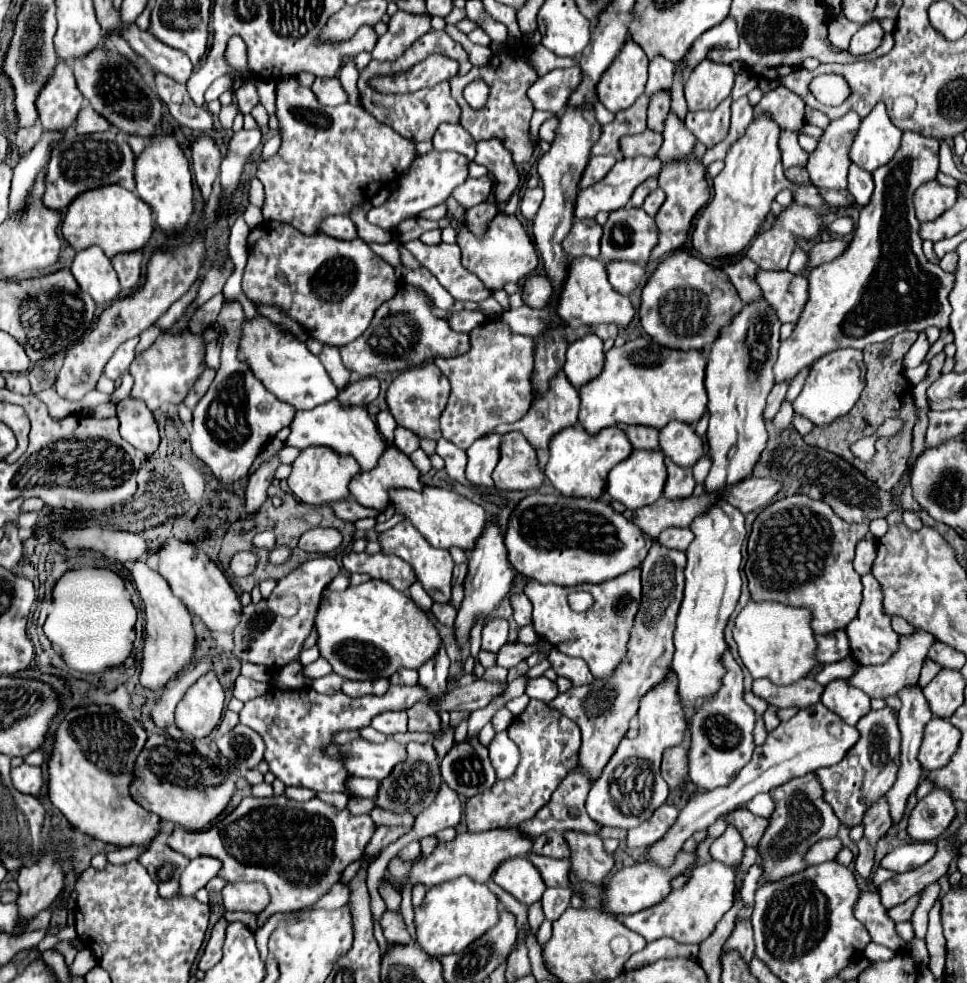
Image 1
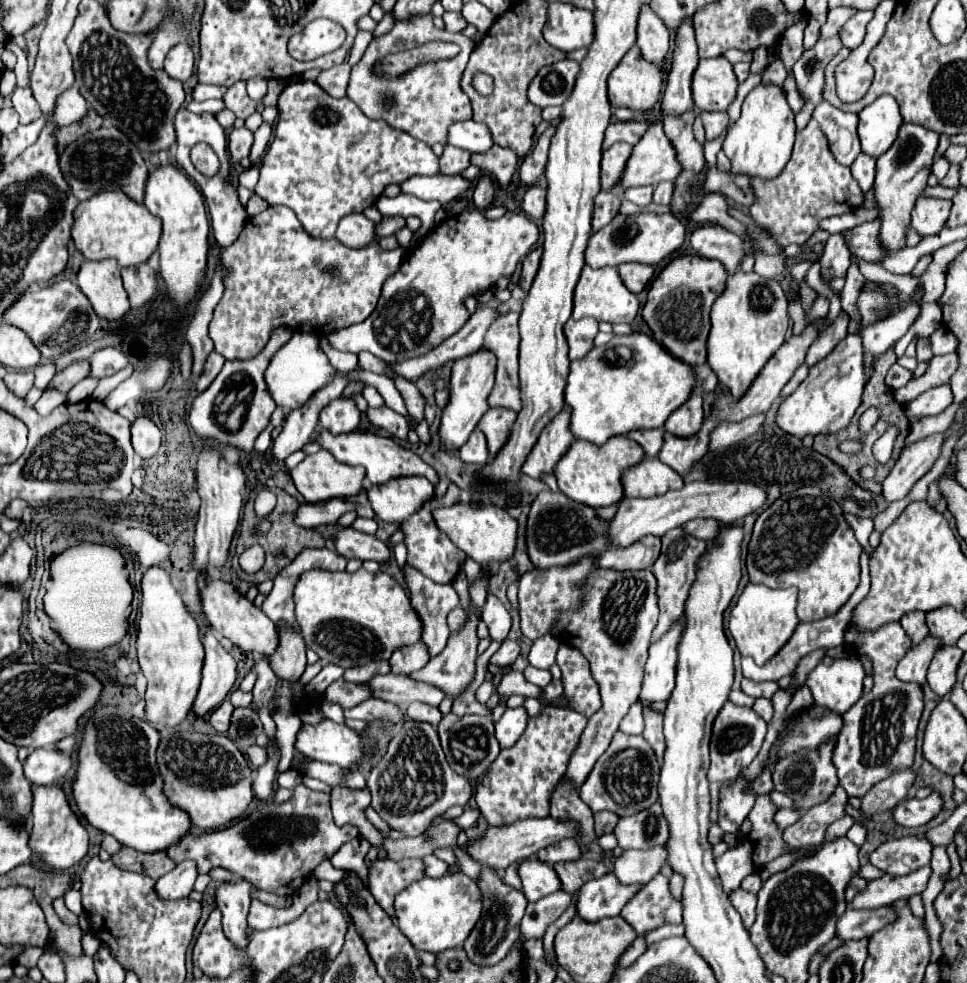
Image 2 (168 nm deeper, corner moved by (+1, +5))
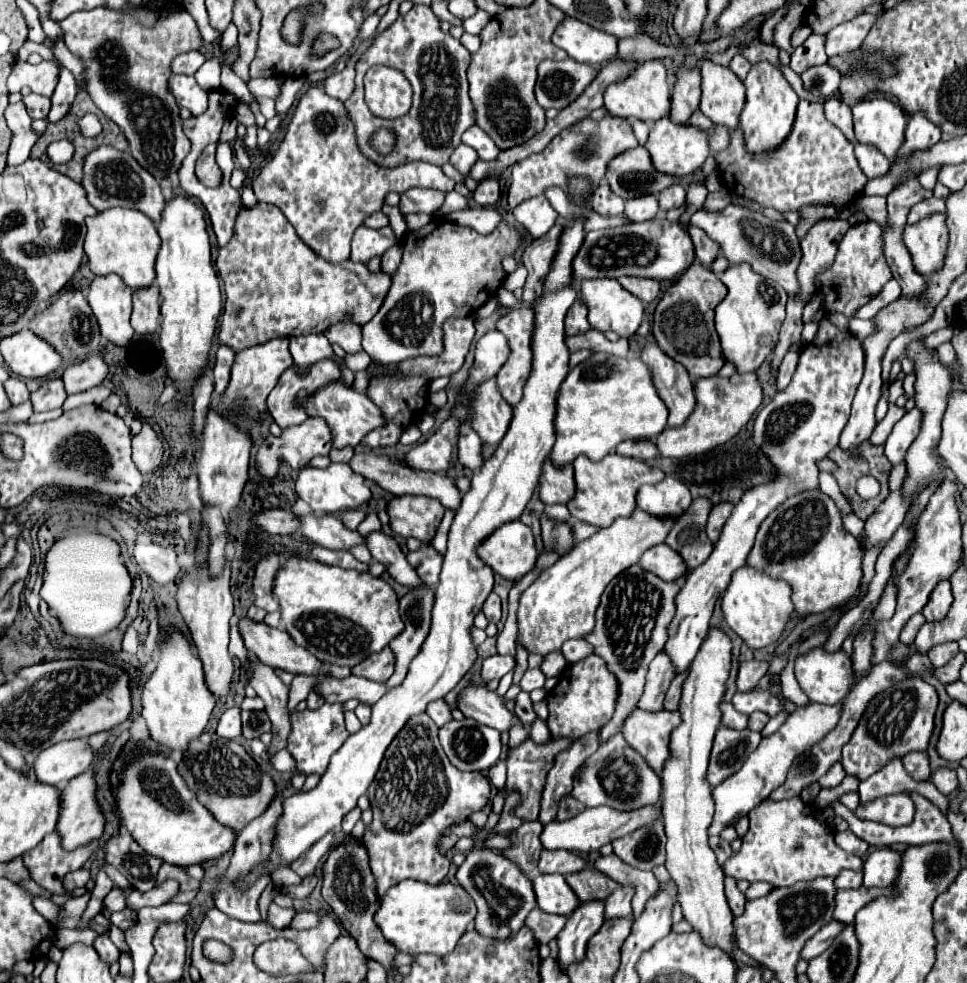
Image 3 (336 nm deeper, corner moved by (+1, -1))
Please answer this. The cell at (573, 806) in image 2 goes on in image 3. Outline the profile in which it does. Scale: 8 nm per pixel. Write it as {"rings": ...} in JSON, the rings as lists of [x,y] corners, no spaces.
{"rings":[[[586,733],[586,737],[574,739],[574,743],[564,749],[564,753],[556,755],[556,761],[552,769],[548,771],[542,801],[540,801],[540,815],[538,821],[542,825],[548,825],[556,817],[558,801],[572,791],[572,779],[574,773],[584,765],[584,761],[600,747],[598,733]]]}

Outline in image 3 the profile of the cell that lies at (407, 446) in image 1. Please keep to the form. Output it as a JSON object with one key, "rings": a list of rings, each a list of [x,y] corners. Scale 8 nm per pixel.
{"rings":[[[342,379],[322,385],[320,389],[312,391],[312,393],[300,393],[296,403],[302,405],[310,417],[322,417],[328,423],[334,449],[356,447],[366,433],[370,433],[372,429],[376,429],[384,423],[380,409],[364,393],[358,393],[354,387],[346,385],[346,381],[342,381]]]}

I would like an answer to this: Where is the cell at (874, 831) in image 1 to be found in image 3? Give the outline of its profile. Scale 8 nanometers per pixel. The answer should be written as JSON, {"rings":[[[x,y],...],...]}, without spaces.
{"rings":[[[906,753],[904,755],[904,767],[916,781],[926,781],[930,777],[930,759],[928,753]]]}

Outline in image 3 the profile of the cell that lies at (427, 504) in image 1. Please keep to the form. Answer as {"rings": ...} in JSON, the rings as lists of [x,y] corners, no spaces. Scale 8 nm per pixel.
{"rings":[[[512,521],[496,529],[478,549],[480,557],[508,581],[522,579],[534,569],[538,551],[534,535],[522,521]]]}

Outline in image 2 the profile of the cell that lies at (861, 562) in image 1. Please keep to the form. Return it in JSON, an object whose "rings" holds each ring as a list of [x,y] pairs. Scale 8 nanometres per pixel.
{"rings":[[[846,515],[846,521],[848,521],[850,527],[854,529],[854,535],[856,535],[858,543],[864,547],[864,551],[866,551],[866,553],[872,553],[872,547],[870,547],[870,543],[868,543],[868,537],[870,537],[870,533],[872,533],[872,529],[874,529],[872,519],[860,519],[860,517],[854,517],[854,515]]]}

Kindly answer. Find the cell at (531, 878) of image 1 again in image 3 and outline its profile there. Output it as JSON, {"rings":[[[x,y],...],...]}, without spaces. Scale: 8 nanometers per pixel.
{"rings":[[[536,875],[532,883],[534,883],[538,907],[546,913],[568,917],[580,905],[580,899],[576,897],[576,893],[560,875]]]}

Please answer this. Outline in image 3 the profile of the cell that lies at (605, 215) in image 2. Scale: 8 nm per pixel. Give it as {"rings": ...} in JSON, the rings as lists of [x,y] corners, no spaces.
{"rings":[[[602,183],[594,191],[594,195],[590,199],[590,207],[596,213],[600,213],[600,215],[622,215],[624,201],[612,193],[612,189],[610,189],[608,183]]]}

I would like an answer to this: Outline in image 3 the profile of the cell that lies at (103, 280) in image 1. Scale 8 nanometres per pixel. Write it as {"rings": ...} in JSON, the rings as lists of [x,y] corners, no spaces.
{"rings":[[[118,275],[96,277],[90,285],[88,303],[98,319],[102,337],[106,341],[122,347],[132,339],[132,289],[124,285]]]}

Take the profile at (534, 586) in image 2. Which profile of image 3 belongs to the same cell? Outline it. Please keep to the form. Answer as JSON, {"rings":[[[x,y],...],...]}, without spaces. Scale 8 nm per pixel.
{"rings":[[[636,509],[630,517],[618,517],[610,527],[598,529],[590,539],[576,543],[566,555],[562,555],[552,567],[544,569],[540,577],[526,589],[522,591],[518,599],[518,645],[522,645],[528,653],[536,655],[548,655],[552,651],[560,651],[560,645],[568,639],[582,639],[594,629],[594,613],[600,603],[600,595],[606,589],[606,585],[624,569],[630,565],[638,563],[642,553],[654,545],[660,545],[666,541],[674,519],[656,519],[640,509]]]}

